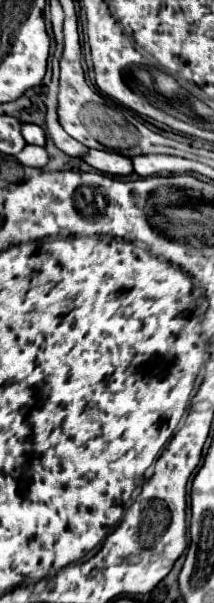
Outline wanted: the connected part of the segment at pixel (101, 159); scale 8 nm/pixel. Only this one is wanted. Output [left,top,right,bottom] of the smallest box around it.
[83,149,133,175]

